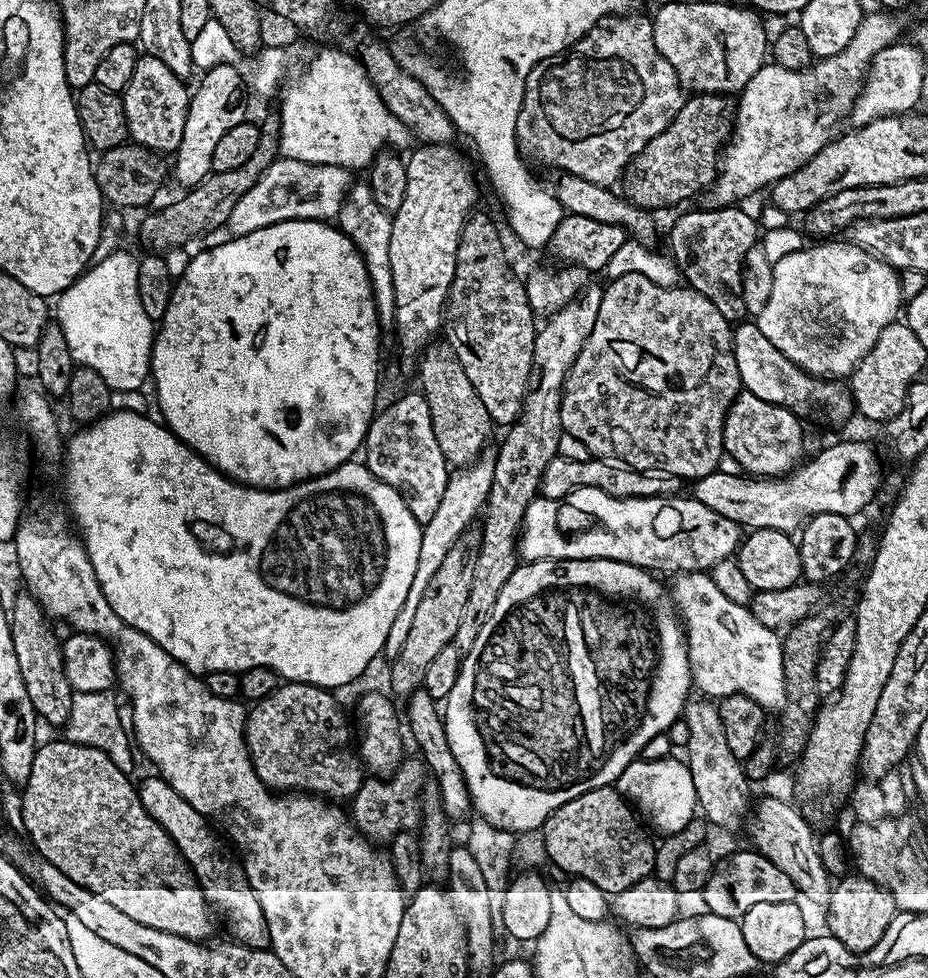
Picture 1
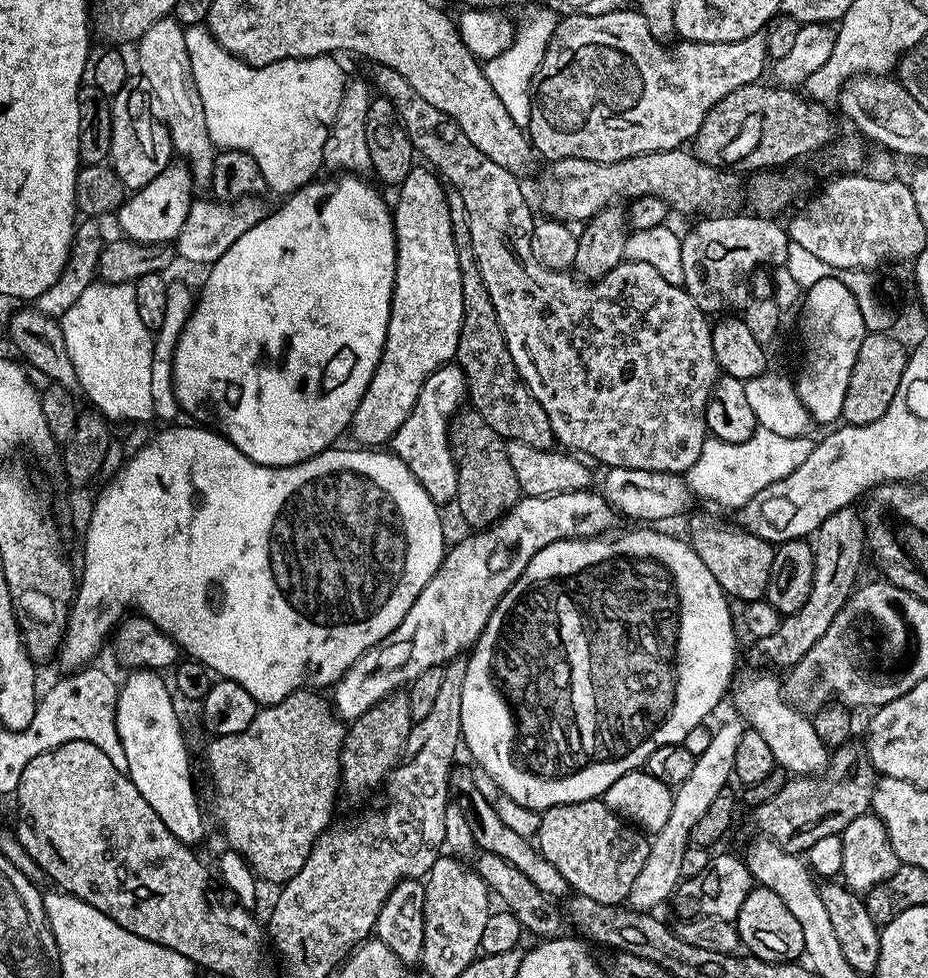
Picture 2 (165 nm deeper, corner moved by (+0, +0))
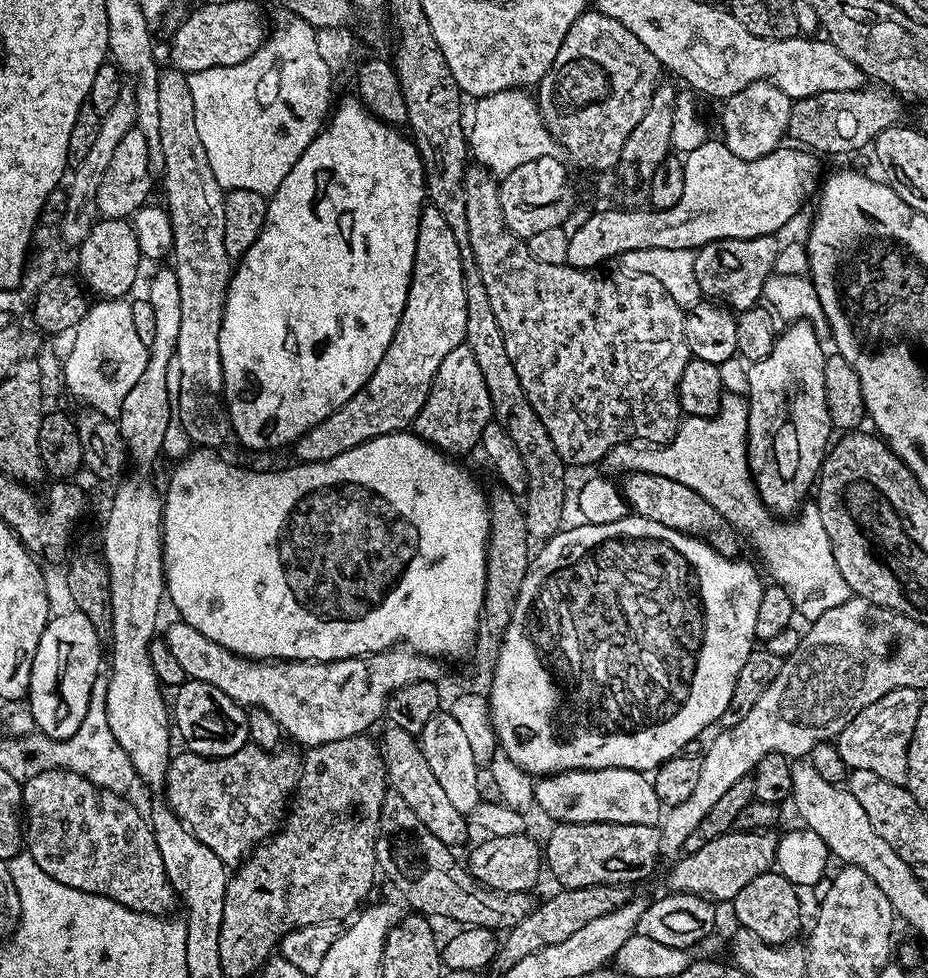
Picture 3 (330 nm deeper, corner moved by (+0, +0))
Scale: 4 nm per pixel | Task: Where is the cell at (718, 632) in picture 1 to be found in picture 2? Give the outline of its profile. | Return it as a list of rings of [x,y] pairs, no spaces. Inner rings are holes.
[[[771,671],[768,672],[760,672],[757,676],[748,676],[741,684],[739,681],[735,685],[734,696],[736,692],[737,710],[745,716],[743,719],[750,725],[751,731],[762,734],[762,739],[769,744],[770,750],[774,750],[774,758],[777,765],[784,768],[788,774],[815,776],[823,773],[830,763],[830,749],[828,745],[822,742],[822,738],[818,738],[818,730],[814,730],[811,719],[807,715],[804,717],[800,713],[803,711],[786,699],[785,693],[782,691],[781,677],[771,676],[771,674],[776,674],[773,674]]]

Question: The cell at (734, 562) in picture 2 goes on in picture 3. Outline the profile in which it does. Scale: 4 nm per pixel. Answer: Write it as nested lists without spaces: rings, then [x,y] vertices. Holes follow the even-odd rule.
[[[629,471],[629,476],[622,483],[622,495],[626,501],[627,507],[631,509],[635,515],[646,518],[650,522],[662,522],[662,526],[670,526],[679,532],[687,532],[690,536],[697,538],[706,538],[707,543],[711,544],[717,552],[721,552],[729,558],[735,557],[737,533],[726,523],[724,517],[718,514],[718,510],[710,502],[706,502],[706,498],[702,498],[694,490],[690,490],[690,486],[682,486],[682,482],[674,482],[674,478],[662,478],[658,474],[650,474],[649,472]]]

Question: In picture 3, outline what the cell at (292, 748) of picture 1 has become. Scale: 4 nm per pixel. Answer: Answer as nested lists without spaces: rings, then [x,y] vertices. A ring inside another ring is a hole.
[[[249,742],[242,750],[226,756],[205,757],[180,750],[180,753],[177,751],[170,759],[162,788],[163,793],[166,792],[165,803],[186,825],[190,833],[215,852],[228,868],[239,867],[257,844],[263,843],[279,831],[284,814],[281,803],[285,803],[293,795],[301,766],[299,757],[294,753],[280,751],[265,750]]]

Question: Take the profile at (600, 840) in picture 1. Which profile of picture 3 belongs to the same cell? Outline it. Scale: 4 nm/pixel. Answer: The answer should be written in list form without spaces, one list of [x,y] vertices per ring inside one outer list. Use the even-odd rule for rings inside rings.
[[[602,822],[557,823],[548,836],[548,845],[542,848],[546,868],[556,875],[557,885],[564,888],[581,888],[595,884],[635,885],[635,880],[644,880],[662,860],[660,855],[660,830],[650,824],[603,824]]]

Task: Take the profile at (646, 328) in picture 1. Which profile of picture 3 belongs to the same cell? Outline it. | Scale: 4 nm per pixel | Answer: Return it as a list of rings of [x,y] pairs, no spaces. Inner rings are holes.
[[[469,166],[464,169],[464,193],[466,194],[466,226],[470,246],[474,250],[474,258],[478,262],[478,274],[482,274],[482,282],[486,286],[486,294],[490,294],[490,306],[494,306],[494,318],[498,318],[498,326],[502,330],[502,338],[506,342],[506,354],[510,354],[510,362],[514,362],[514,370],[518,374],[518,382],[522,382],[522,390],[534,406],[534,414],[546,426],[546,434],[550,434],[550,442],[554,442],[554,450],[564,460],[565,465],[596,464],[611,448],[624,444],[627,440],[645,440],[648,446],[663,446],[672,439],[672,435],[680,427],[682,413],[680,410],[680,379],[682,370],[686,370],[689,360],[693,359],[692,351],[686,342],[684,329],[685,309],[681,308],[674,298],[658,282],[658,278],[647,276],[645,272],[604,272],[591,268],[578,269],[568,264],[547,264],[538,262],[528,253],[527,243],[521,237],[504,226],[502,206],[500,205],[500,186],[497,177],[483,166]]]

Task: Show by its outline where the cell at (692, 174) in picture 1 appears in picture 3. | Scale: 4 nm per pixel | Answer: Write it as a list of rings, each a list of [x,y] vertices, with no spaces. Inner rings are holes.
[[[876,86],[808,96],[805,100],[793,103],[787,135],[793,136],[797,145],[813,153],[829,152],[832,156],[844,156],[847,152],[856,152],[859,148],[866,147],[867,144],[869,147],[882,129],[899,125],[900,103],[902,100],[899,95]]]

